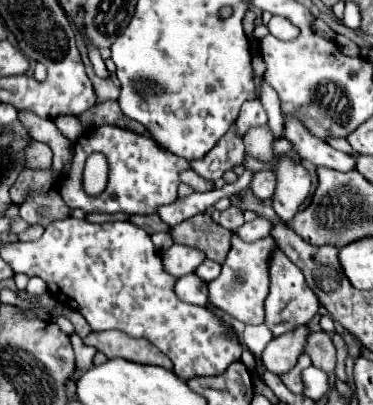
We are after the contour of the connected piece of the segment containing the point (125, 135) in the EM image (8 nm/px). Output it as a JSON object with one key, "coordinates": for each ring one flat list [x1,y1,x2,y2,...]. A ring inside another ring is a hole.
{"coordinates":[[98,126,90,132,84,132,76,142,74,142,74,160,72,160,72,170,84,170,84,162,90,154,100,152,108,160,108,186,106,190,90,198,86,196,80,188,74,188,70,184,70,174,68,180,60,182,60,194,64,202,70,206,78,206,84,212,124,212,124,214,156,214,160,206,172,204,178,196,178,186,180,186,180,172,190,170,190,162,182,160,166,150,162,150,150,136,142,136,130,130,114,128,114,126]]}

